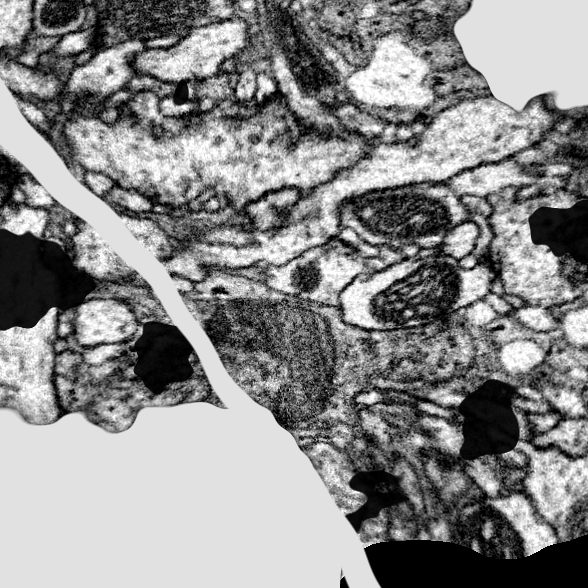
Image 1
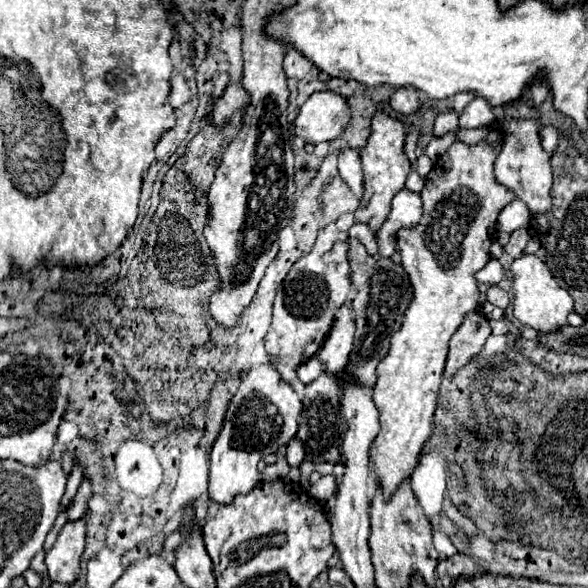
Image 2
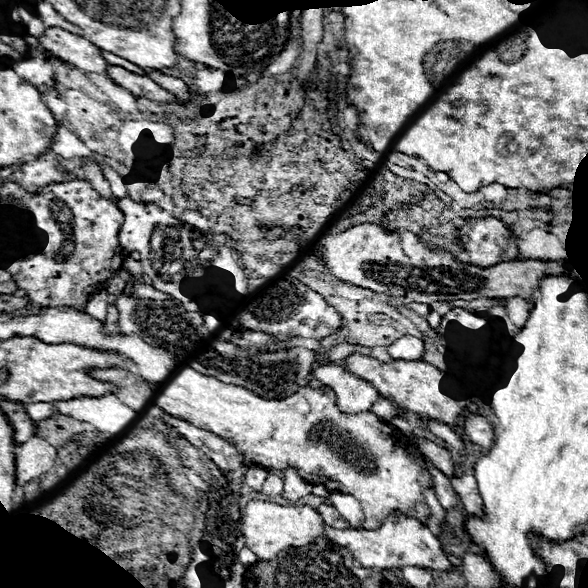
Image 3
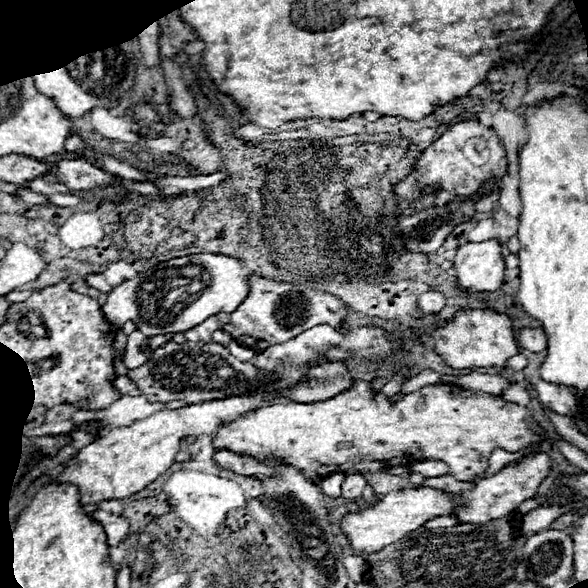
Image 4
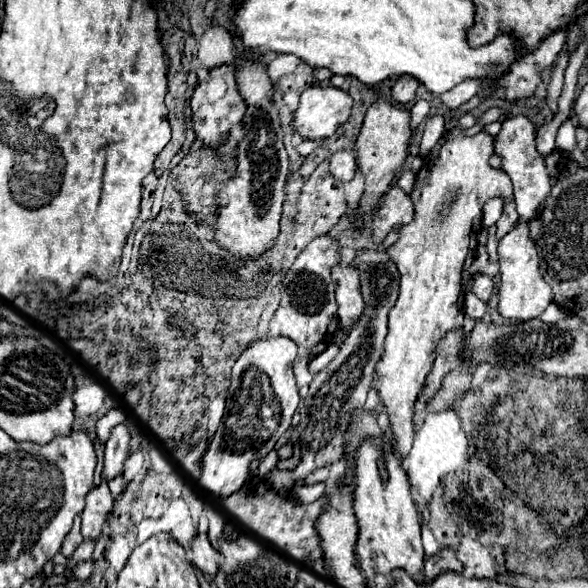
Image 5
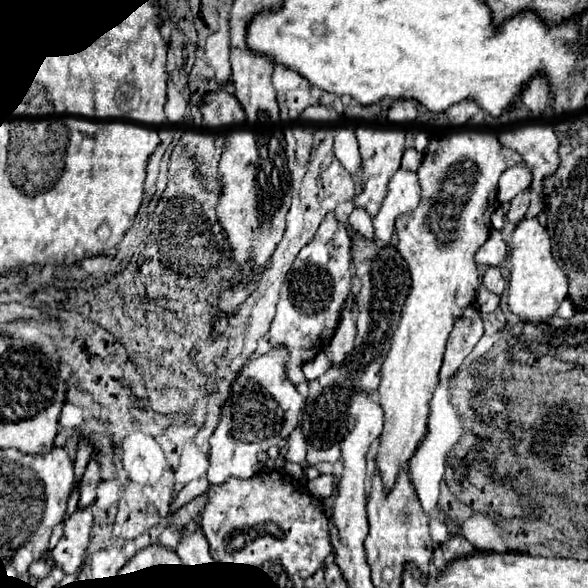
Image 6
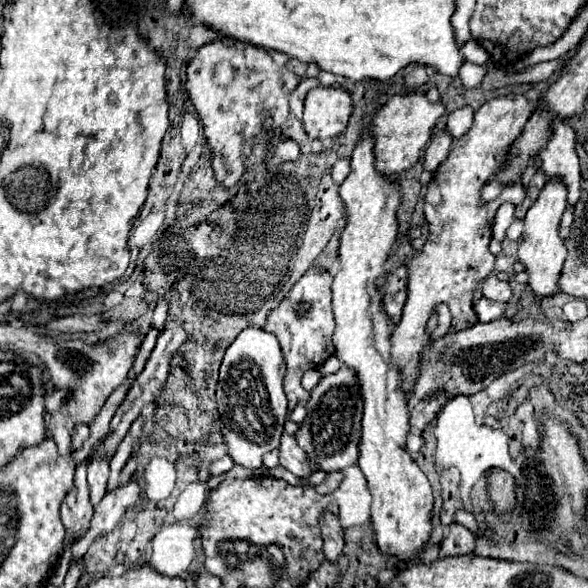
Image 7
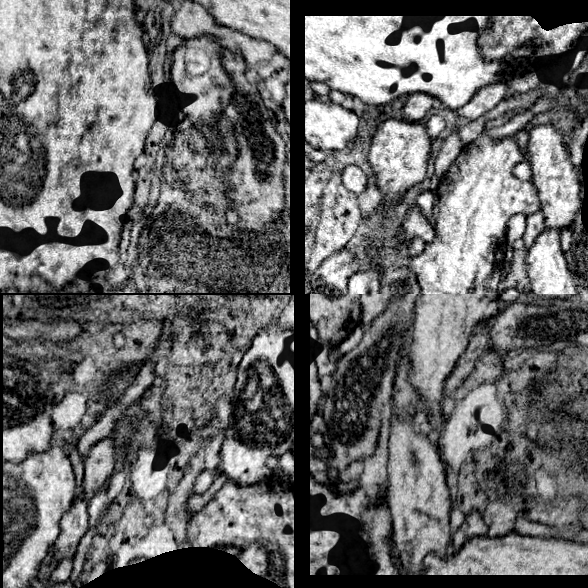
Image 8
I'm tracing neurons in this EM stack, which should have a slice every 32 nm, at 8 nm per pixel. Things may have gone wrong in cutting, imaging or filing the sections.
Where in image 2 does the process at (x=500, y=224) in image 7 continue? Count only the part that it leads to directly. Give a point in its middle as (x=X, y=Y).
(x=517, y=216)

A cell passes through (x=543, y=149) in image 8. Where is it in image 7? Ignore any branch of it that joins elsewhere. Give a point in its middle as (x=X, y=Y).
(x=559, y=159)

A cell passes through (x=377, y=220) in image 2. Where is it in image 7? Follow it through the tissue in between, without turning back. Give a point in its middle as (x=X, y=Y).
(x=404, y=126)

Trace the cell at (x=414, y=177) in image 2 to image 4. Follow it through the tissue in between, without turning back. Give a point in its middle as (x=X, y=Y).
(x=428, y=377)

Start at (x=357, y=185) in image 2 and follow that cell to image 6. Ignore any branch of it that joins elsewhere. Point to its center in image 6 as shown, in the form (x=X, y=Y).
(x=346, y=148)

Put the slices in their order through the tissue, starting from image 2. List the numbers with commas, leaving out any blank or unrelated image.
2, 6, 3, 5, 8, 4, 1, 7

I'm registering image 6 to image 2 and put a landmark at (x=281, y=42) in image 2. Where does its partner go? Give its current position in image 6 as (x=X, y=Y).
(x=268, y=51)

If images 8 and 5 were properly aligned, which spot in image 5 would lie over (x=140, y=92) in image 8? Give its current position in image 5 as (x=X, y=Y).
(x=155, y=119)

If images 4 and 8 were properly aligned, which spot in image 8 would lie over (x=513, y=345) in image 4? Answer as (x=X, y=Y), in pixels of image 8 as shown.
(x=418, y=122)

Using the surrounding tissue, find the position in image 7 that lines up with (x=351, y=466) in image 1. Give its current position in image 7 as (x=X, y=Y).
(x=95, y=282)

